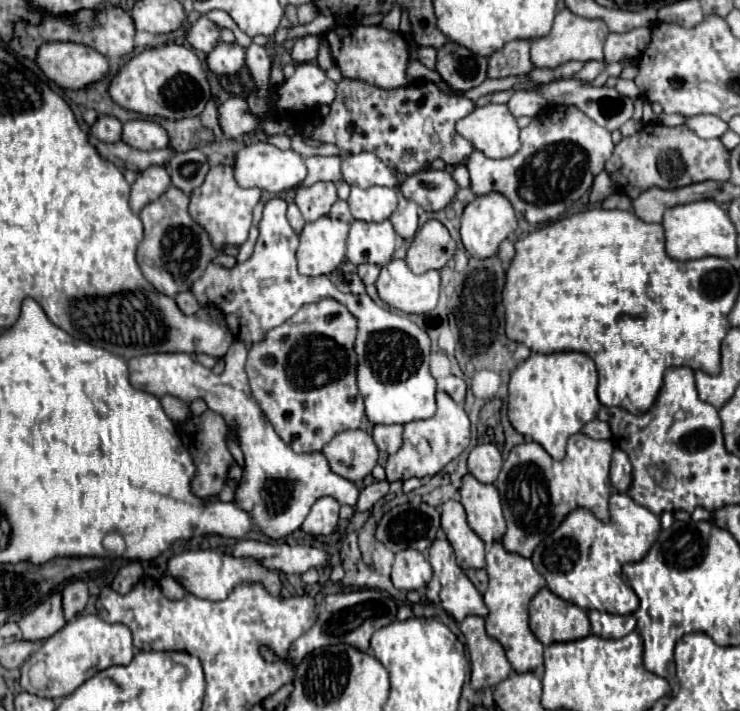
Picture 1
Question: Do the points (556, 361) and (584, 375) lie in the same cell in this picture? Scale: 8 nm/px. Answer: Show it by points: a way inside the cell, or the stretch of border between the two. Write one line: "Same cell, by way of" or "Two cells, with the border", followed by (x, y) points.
Same cell, by way of (569, 373)

